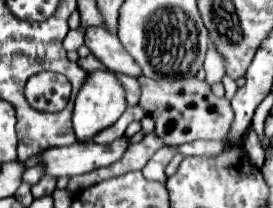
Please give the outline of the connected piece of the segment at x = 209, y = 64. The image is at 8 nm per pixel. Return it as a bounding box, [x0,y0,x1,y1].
[204,44,224,86]

